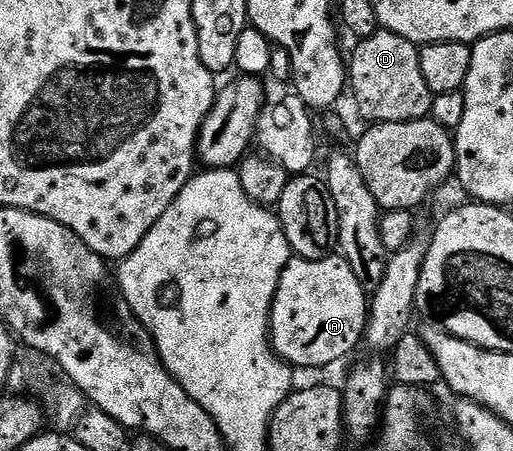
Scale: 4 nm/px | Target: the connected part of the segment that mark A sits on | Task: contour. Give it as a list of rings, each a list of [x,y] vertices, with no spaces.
[[[340,255],[320,257],[312,261],[306,257],[294,256],[281,272],[273,305],[269,309],[269,340],[273,352],[290,367],[321,369],[333,365],[345,357],[356,345],[362,344],[367,320],[367,289],[355,279],[355,271]]]

